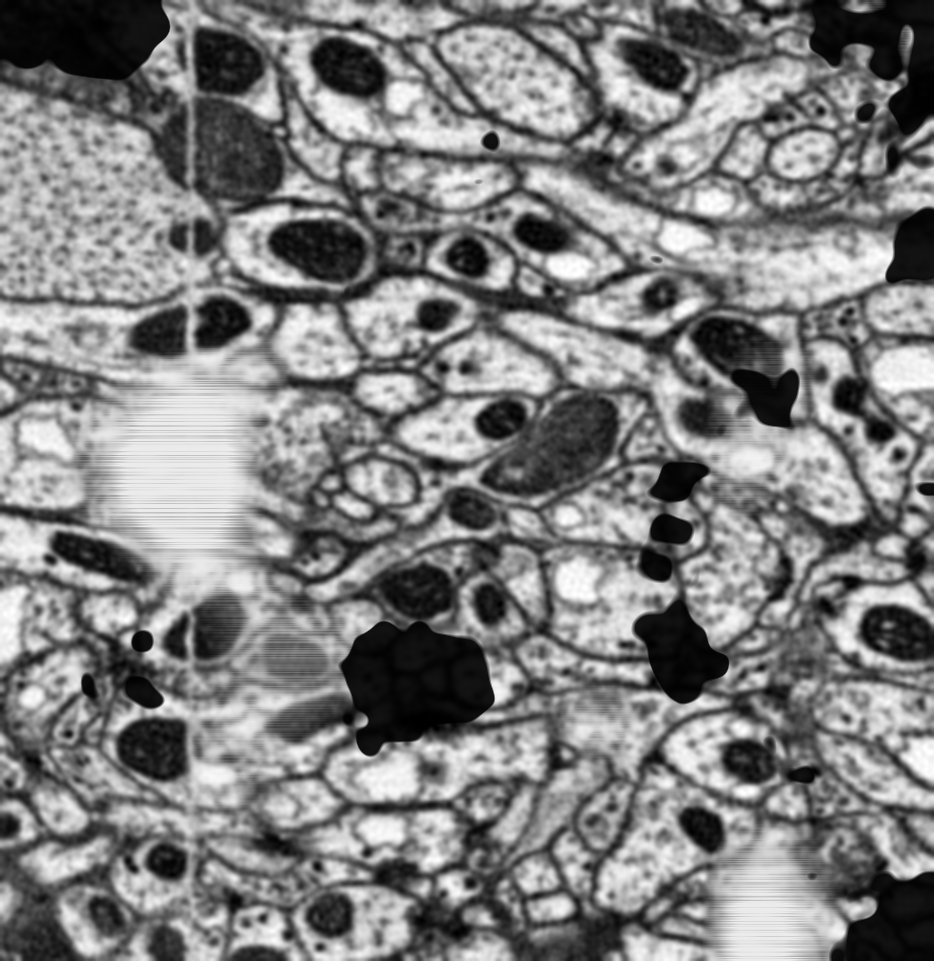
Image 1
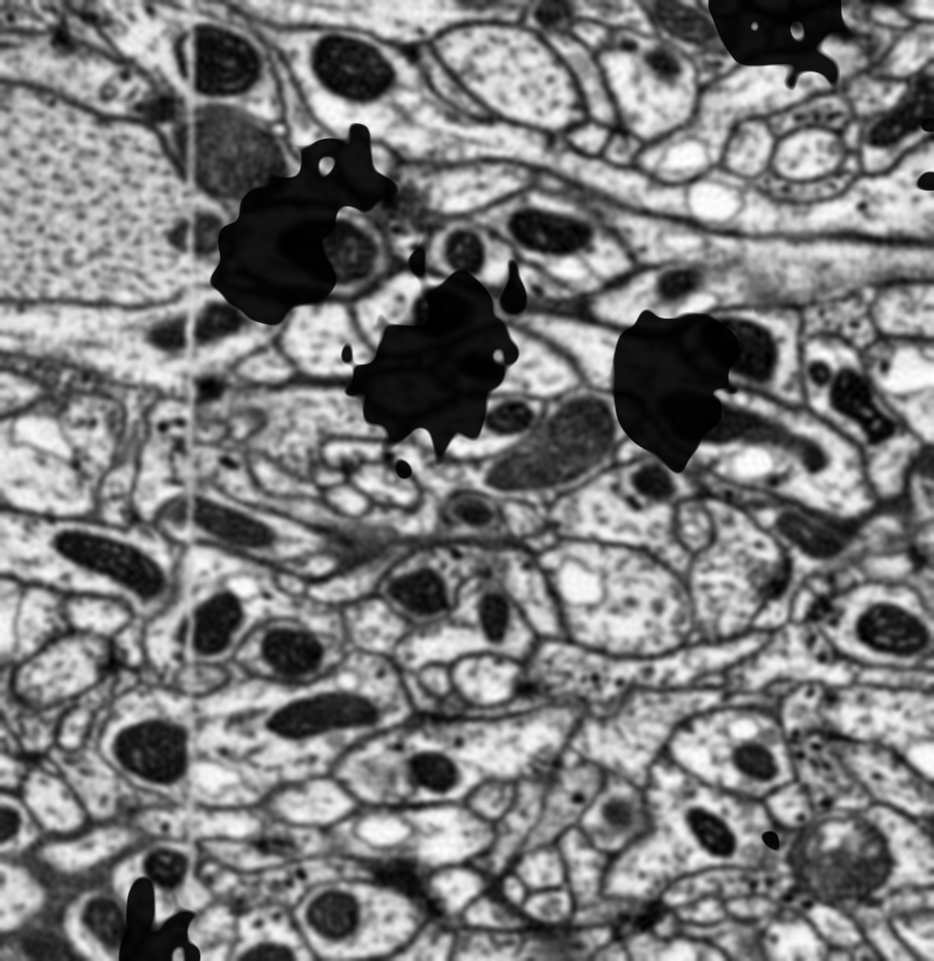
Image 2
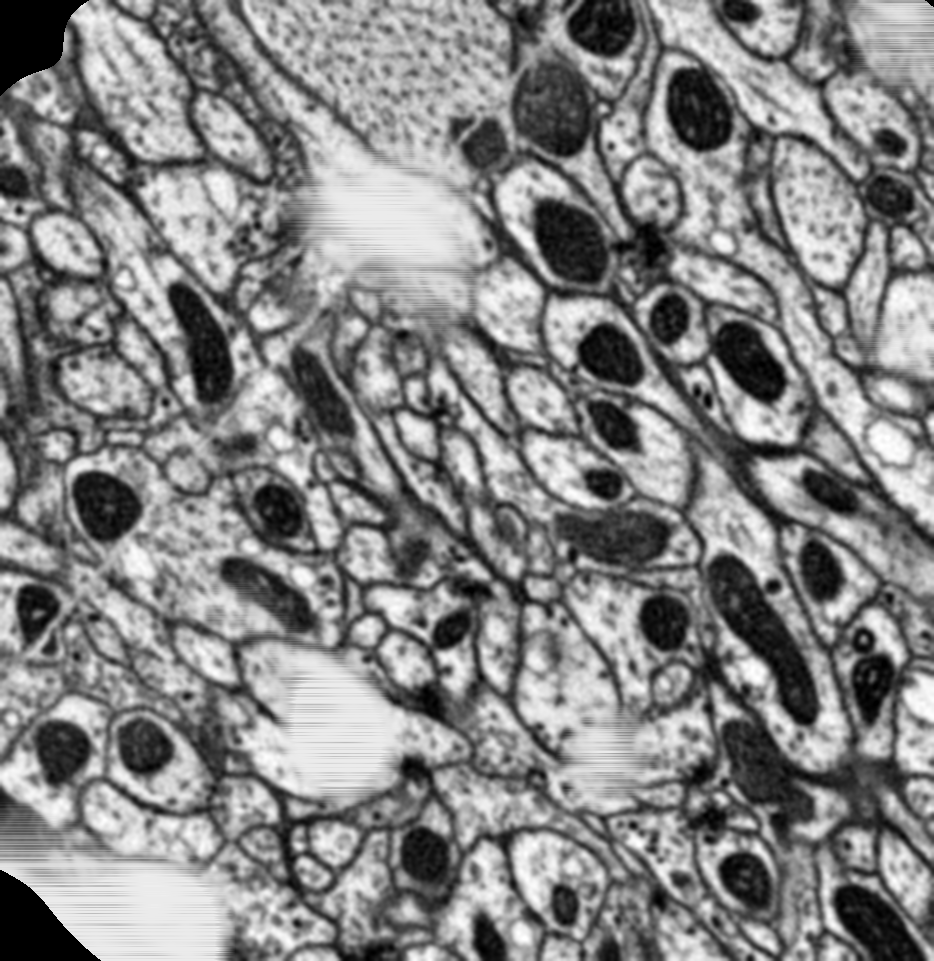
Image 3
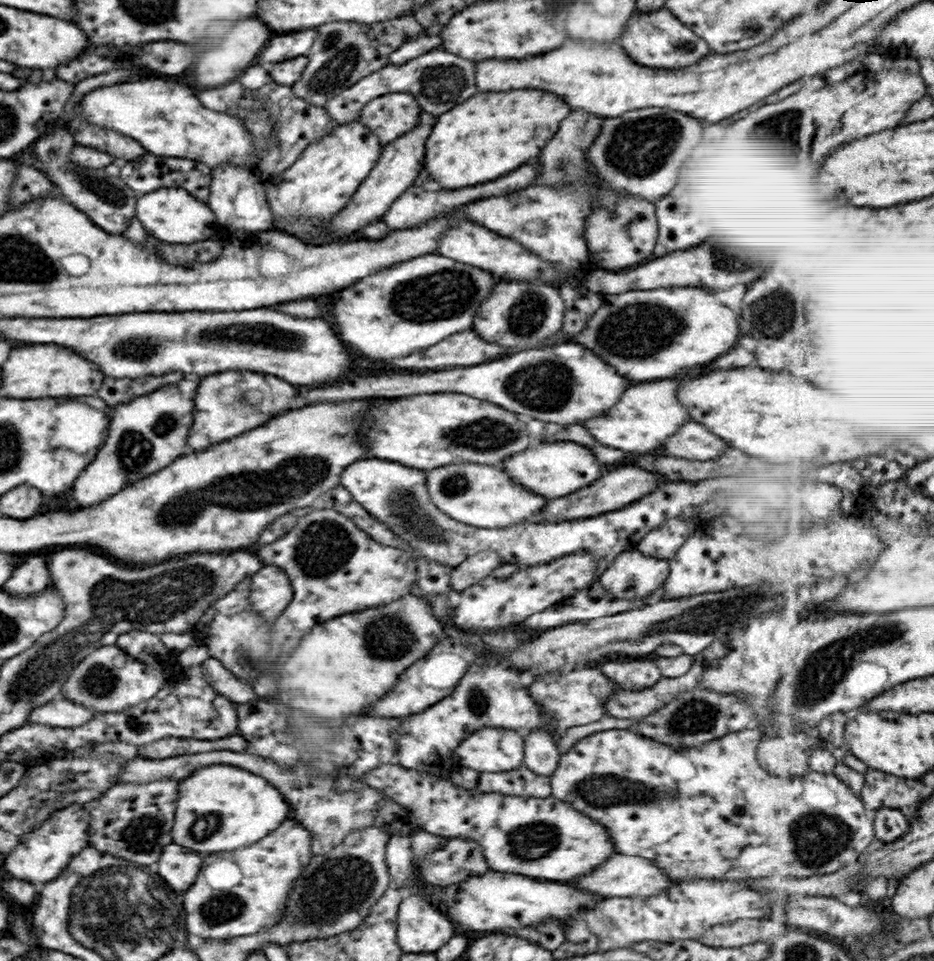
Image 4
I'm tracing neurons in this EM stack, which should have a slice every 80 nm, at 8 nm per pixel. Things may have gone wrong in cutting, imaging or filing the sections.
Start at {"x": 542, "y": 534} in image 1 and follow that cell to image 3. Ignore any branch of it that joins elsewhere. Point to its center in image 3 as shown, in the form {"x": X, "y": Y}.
{"x": 542, "y": 556}

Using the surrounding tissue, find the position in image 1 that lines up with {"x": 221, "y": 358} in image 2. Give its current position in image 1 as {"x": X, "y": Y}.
{"x": 221, "y": 358}

